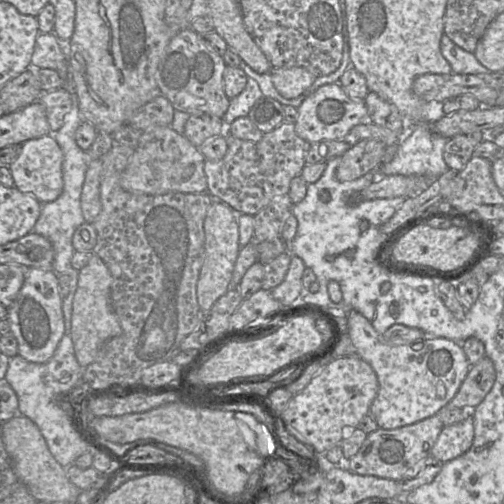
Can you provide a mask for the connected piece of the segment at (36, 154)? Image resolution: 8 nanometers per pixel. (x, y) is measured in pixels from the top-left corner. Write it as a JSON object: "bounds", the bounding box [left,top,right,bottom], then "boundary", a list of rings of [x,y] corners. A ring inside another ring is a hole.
{"bounds":[8,134,64,204],"boundary":[[[50,134],[25,141],[21,144],[21,151],[16,160],[8,165],[14,180],[14,187],[23,193],[32,195],[42,204],[56,200],[62,193],[64,185],[63,158],[62,149]]]}

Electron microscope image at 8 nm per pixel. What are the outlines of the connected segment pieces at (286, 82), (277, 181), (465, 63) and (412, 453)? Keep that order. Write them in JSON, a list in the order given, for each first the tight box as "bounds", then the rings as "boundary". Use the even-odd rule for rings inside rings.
[{"bounds":[269,67,317,99],"boundary":[[[272,67],[269,74],[276,90],[287,99],[299,97],[317,78],[316,75],[303,67]]]},{"bounds":[204,122,311,216],"boundary":[[[282,122],[272,131],[264,133],[258,142],[241,140],[227,133],[226,130],[222,135],[228,146],[225,156],[218,161],[204,162],[207,191],[237,214],[252,216],[266,207],[274,197],[289,192],[292,179],[301,174],[306,164],[305,157],[311,145],[296,134],[293,123],[287,122]]]},{"bounds":[440,33,490,75],"boundary":[[[445,33],[441,38],[440,49],[454,74],[484,75],[490,73],[473,53],[457,46]]]},{"bounds":[349,415,444,481],"boundary":[[[439,415],[395,429],[378,428],[367,434],[358,452],[349,459],[349,470],[359,475],[372,475],[399,481],[412,475],[429,456],[444,425]]]}]

